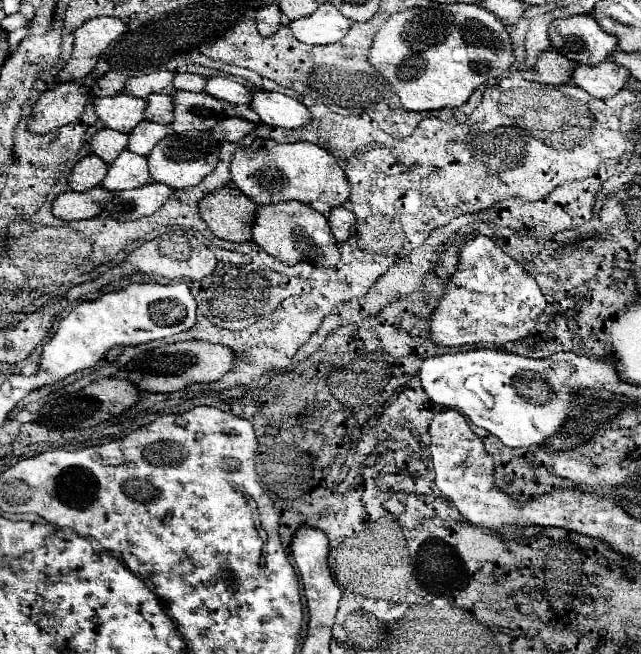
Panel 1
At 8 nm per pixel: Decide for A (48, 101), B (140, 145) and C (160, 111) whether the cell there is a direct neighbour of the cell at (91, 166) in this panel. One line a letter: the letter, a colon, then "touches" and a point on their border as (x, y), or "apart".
A: apart
B: apart
C: apart

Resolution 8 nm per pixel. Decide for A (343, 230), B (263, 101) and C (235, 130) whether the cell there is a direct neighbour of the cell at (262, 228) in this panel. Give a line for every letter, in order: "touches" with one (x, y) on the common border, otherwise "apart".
A: touches (331, 229)
B: apart
C: apart

